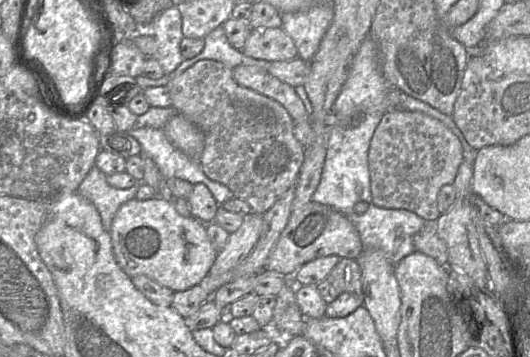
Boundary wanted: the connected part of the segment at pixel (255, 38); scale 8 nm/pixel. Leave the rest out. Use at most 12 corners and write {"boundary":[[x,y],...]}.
{"boundary":[[282,28],[252,29],[241,51],[269,62],[298,56]]}

